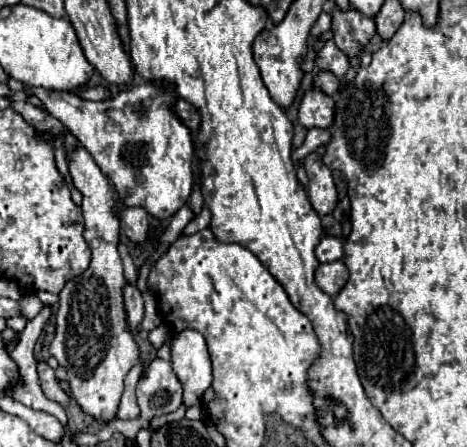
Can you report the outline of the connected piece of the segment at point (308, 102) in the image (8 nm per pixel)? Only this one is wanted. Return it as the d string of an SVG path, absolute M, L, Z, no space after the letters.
M311 89L301 99L299 123L305 129L331 127L331 123L333 123L333 107L335 107L335 101L327 93L323 93L319 89Z

